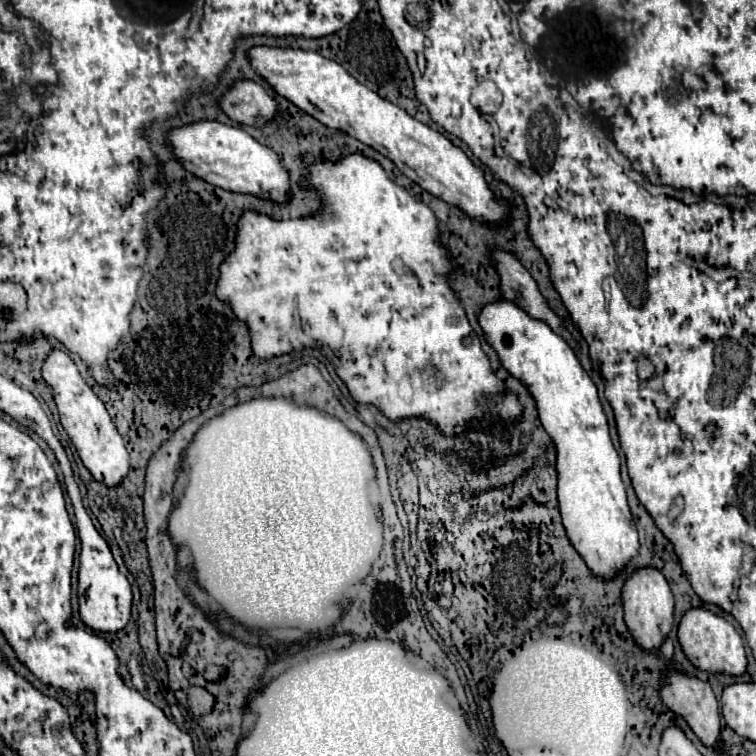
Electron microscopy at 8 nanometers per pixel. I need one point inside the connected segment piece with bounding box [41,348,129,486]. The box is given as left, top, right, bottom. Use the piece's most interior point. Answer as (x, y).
(84, 417)

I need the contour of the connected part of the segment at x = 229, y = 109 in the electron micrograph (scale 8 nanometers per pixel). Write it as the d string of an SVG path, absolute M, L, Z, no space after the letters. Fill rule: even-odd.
M237 80L217 102L231 120L257 128L277 112L277 102L253 80Z

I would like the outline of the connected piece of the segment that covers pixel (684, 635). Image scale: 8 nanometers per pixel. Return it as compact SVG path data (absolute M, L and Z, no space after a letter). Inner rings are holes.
M705 608L687 610L679 622L677 636L679 636L679 644L685 652L685 656L699 670L725 672L731 676L739 676L747 668L747 658L745 658L745 648L743 648L741 636L737 634L737 630L733 628L731 622L727 622L719 614L713 614L711 610L705 610Z

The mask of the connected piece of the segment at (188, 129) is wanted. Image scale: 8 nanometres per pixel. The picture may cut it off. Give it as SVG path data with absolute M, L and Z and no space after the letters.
M199 120L167 132L167 144L173 148L175 158L183 168L209 184L227 188L231 192L255 194L259 198L271 198L275 202L287 200L289 174L281 166L281 160L271 148L259 144L245 130L221 124L217 120Z

